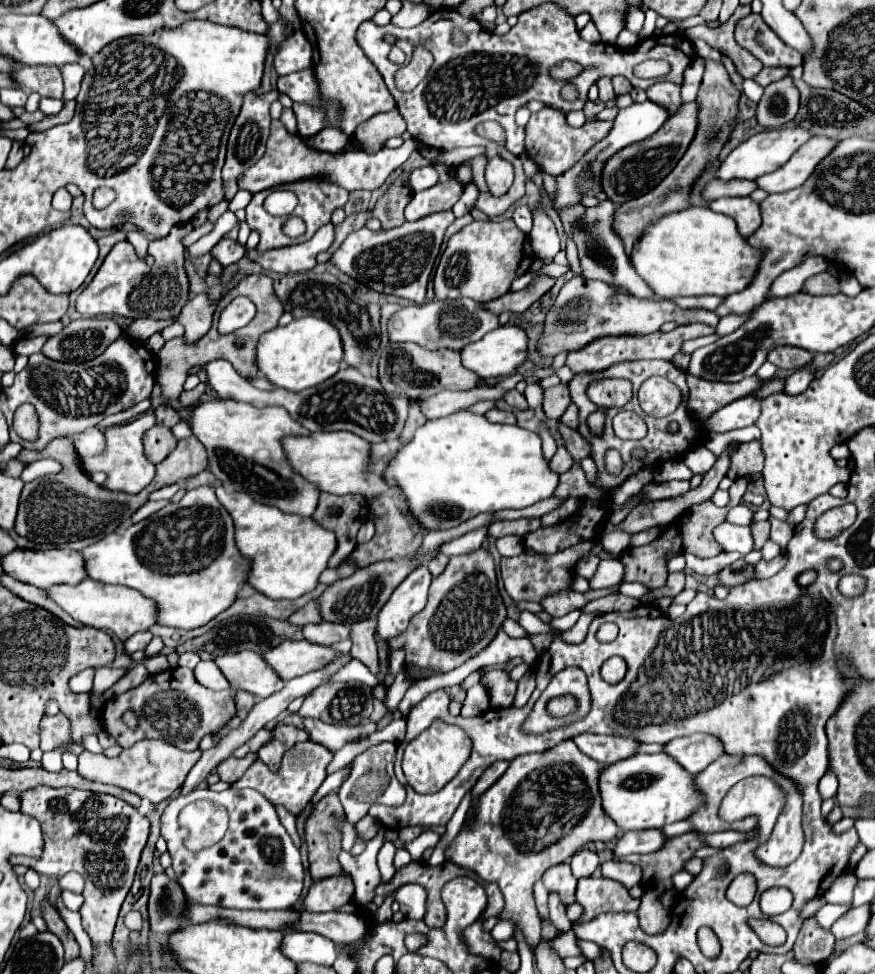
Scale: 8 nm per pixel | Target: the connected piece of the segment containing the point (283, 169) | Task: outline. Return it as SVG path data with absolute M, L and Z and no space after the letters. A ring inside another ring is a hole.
M281 120L271 122L271 134L267 140L267 150L265 154L239 176L239 188L247 190L251 194L275 188L279 184L289 184L289 182L299 182L307 178L325 178L335 182L337 186L353 192L353 190L375 190L379 188L385 178L399 168L409 154L417 150L415 140L407 140L401 148L391 150L383 148L377 154L367 154L367 152L357 152L357 150L343 150L343 154L329 154L329 152L319 152L311 148L299 134L289 134L287 128L281 124Z

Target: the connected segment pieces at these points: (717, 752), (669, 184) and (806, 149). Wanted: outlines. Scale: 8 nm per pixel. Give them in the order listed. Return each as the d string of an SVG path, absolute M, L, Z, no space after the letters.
M693 734L667 742L663 752L671 756L689 774L699 774L705 766L709 766L715 758L723 754L723 746L719 746L717 738Z
M703 58L703 60L705 60L705 76L703 76L703 84L701 84L699 96L697 96L697 102L701 106L699 108L699 130L697 130L689 150L685 152L685 156L679 160L679 164L671 170L671 174L657 188L653 188L651 192L647 192L641 198L625 202L625 206L617 206L615 230L623 238L627 254L631 252L631 246L635 244L635 238L639 238L639 234L643 234L643 230L651 222L663 218L665 214L689 208L691 184L695 182L695 178L703 172L703 168L707 164L717 160L723 144L729 140L731 130L735 126L737 102L739 102L741 92L731 84L731 80L729 80L729 76L727 76L727 72L725 72L721 62L715 62L715 60L709 60L709 58Z
M813 136L809 142L805 142L781 168L763 174L755 180L755 184L765 190L767 194L773 192L787 192L793 188L799 188L815 170L815 166L831 152L835 140Z

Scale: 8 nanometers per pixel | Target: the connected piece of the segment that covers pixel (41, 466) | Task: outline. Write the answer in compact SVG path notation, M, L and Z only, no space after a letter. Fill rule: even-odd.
M37 460L37 462L31 462L23 474L21 474L21 480L23 482L31 482L39 476L45 476L45 474L59 474L61 472L61 464L55 462L55 460Z

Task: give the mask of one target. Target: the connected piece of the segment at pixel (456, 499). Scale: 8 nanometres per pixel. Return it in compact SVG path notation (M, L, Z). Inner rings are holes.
M459 412L453 416L427 420L423 426L419 426L413 440L403 444L387 460L383 478L391 484L397 484L397 488L405 496L409 514L415 516L415 520L425 528L425 532L429 532L455 528L461 522L483 512L527 508L539 500L551 498L557 488L559 474L551 472L549 462L543 460L541 438L535 432L523 430L519 426L493 424L483 414Z

